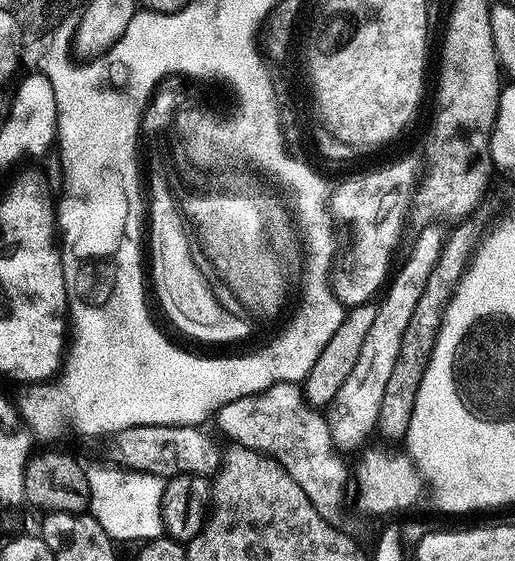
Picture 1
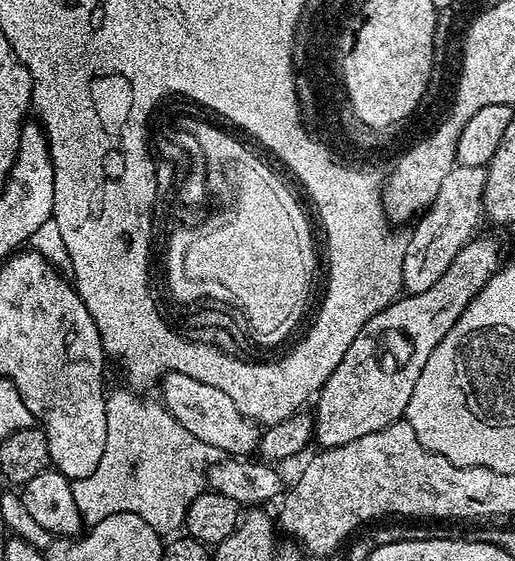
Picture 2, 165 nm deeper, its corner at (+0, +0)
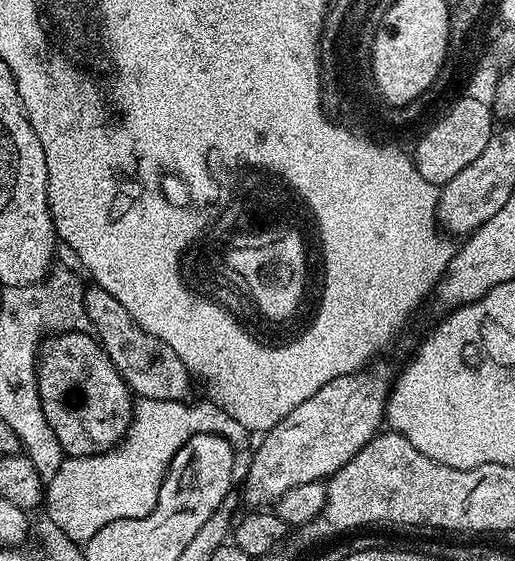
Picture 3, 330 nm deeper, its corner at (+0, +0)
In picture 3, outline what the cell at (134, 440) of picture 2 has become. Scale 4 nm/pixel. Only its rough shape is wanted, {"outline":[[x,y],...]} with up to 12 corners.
{"outline":[[137,399],[109,452],[68,456],[46,514],[87,542],[146,518],[194,434],[250,433],[211,399]]}

